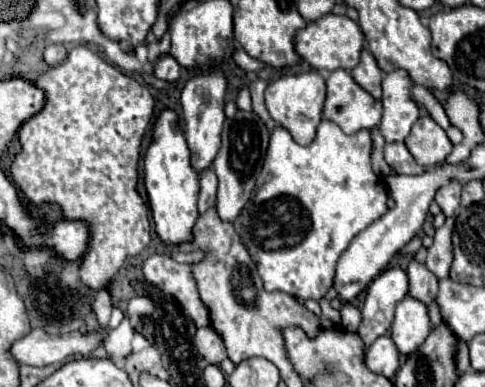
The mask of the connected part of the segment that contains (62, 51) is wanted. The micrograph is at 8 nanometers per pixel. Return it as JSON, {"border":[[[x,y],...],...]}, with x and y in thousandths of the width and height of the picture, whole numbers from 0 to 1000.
{"border":[[[99,114],[91,129],[91,160],[99,171],[115,171],[124,160],[132,160],[140,145],[140,129],[132,114]]]}

